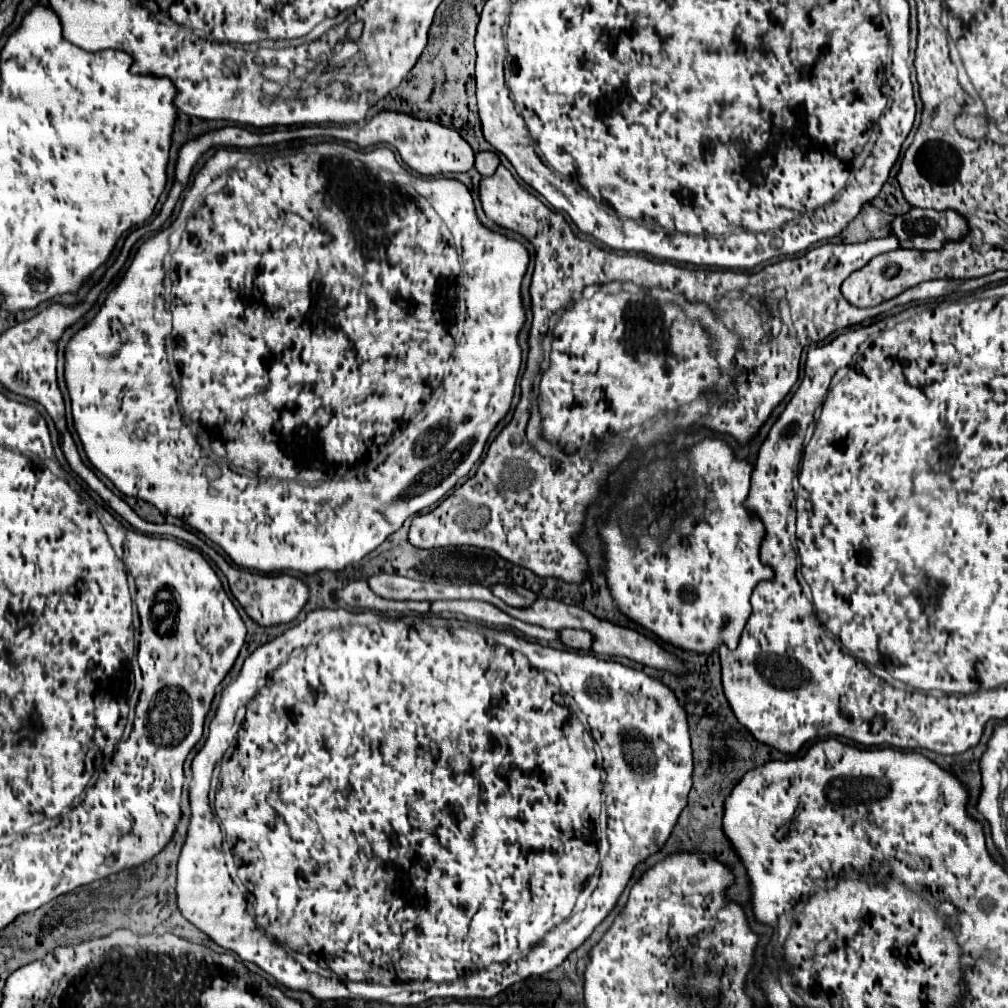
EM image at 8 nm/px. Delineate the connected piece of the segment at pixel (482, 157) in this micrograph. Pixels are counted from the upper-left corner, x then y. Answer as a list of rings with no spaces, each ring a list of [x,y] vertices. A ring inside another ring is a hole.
[[[478,152],[474,166],[482,176],[492,176],[500,166],[500,158],[496,152]]]

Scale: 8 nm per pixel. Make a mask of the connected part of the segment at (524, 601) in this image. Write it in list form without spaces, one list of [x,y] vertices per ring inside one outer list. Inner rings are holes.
[[[498,584],[490,588],[498,598],[502,598],[508,606],[514,608],[528,608],[530,604],[536,602],[536,594],[532,590],[526,590],[522,586],[506,586],[506,584]]]

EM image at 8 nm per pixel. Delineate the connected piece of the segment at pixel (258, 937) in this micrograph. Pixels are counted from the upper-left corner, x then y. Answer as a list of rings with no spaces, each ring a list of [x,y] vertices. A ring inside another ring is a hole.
[[[318,608],[318,610],[308,612],[308,616],[300,624],[292,626],[290,630],[286,630],[284,634],[276,636],[274,640],[266,642],[264,646],[260,646],[258,650],[255,650],[248,656],[248,660],[244,662],[242,672],[238,674],[236,680],[221,691],[220,704],[210,724],[208,737],[203,747],[194,757],[191,769],[193,782],[189,787],[189,804],[192,806],[192,818],[190,818],[188,836],[186,836],[186,842],[182,846],[182,854],[180,854],[180,860],[177,863],[176,895],[178,908],[180,908],[182,916],[186,920],[188,920],[188,916],[196,916],[196,920],[192,920],[192,924],[200,932],[204,932],[208,938],[212,938],[220,948],[232,950],[244,962],[252,962],[252,964],[260,966],[276,982],[284,984],[290,990],[308,992],[308,994],[312,994],[318,1000],[340,1000],[340,998],[350,998],[348,988],[344,988],[346,980],[370,982],[370,984],[392,986],[396,990],[394,994],[388,996],[388,1004],[416,1006],[416,1004],[422,1004],[422,1002],[430,1000],[430,998],[454,998],[454,1000],[476,1000],[476,998],[482,998],[482,1000],[486,1000],[486,998],[496,996],[498,992],[506,990],[508,986],[512,986],[512,984],[516,984],[516,982],[520,982],[520,980],[524,980],[528,976],[544,974],[544,972],[550,972],[552,968],[560,966],[568,958],[568,954],[574,952],[594,932],[594,928],[614,910],[614,906],[616,906],[620,894],[624,892],[626,884],[630,882],[636,866],[640,862],[644,862],[646,858],[650,858],[652,854],[656,854],[662,848],[662,844],[668,840],[668,836],[672,834],[672,828],[674,828],[680,812],[684,810],[688,792],[692,788],[694,762],[692,748],[690,748],[686,710],[680,706],[678,698],[674,696],[674,692],[668,686],[664,686],[660,680],[644,674],[642,670],[634,670],[634,668],[622,666],[620,662],[600,660],[600,658],[596,658],[592,654],[578,654],[578,652],[568,652],[568,650],[546,648],[546,646],[522,640],[522,637],[509,630],[495,630],[455,618],[446,620],[444,618],[436,618],[436,616],[422,616],[422,614],[408,614],[408,616],[392,618],[392,616],[374,614],[374,612],[348,612],[344,608],[336,608],[336,610]],[[570,700],[576,700],[576,704],[573,704],[573,710],[572,706],[570,706]],[[217,763],[220,763],[220,782],[218,782],[218,790],[216,790],[216,804],[212,806],[212,802],[210,802],[211,778]],[[598,867],[600,867],[600,878],[598,878],[596,890],[588,898],[584,909],[576,910],[578,896],[582,894],[582,890],[586,888],[588,880],[592,878],[592,874],[596,872]],[[304,958],[306,960],[314,960],[318,970],[316,972],[308,970],[308,966],[302,964]]]

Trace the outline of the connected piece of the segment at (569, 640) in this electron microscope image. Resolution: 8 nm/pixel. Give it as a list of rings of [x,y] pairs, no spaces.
[[[562,630],[560,640],[574,650],[584,650],[588,652],[592,648],[592,634],[586,630]]]

